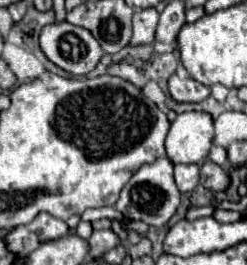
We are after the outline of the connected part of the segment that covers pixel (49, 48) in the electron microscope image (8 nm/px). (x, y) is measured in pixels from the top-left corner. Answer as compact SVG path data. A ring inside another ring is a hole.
M68 21L44 25L40 31L40 47L44 55L72 75L90 73L102 59L102 47L88 29L70 25Z

